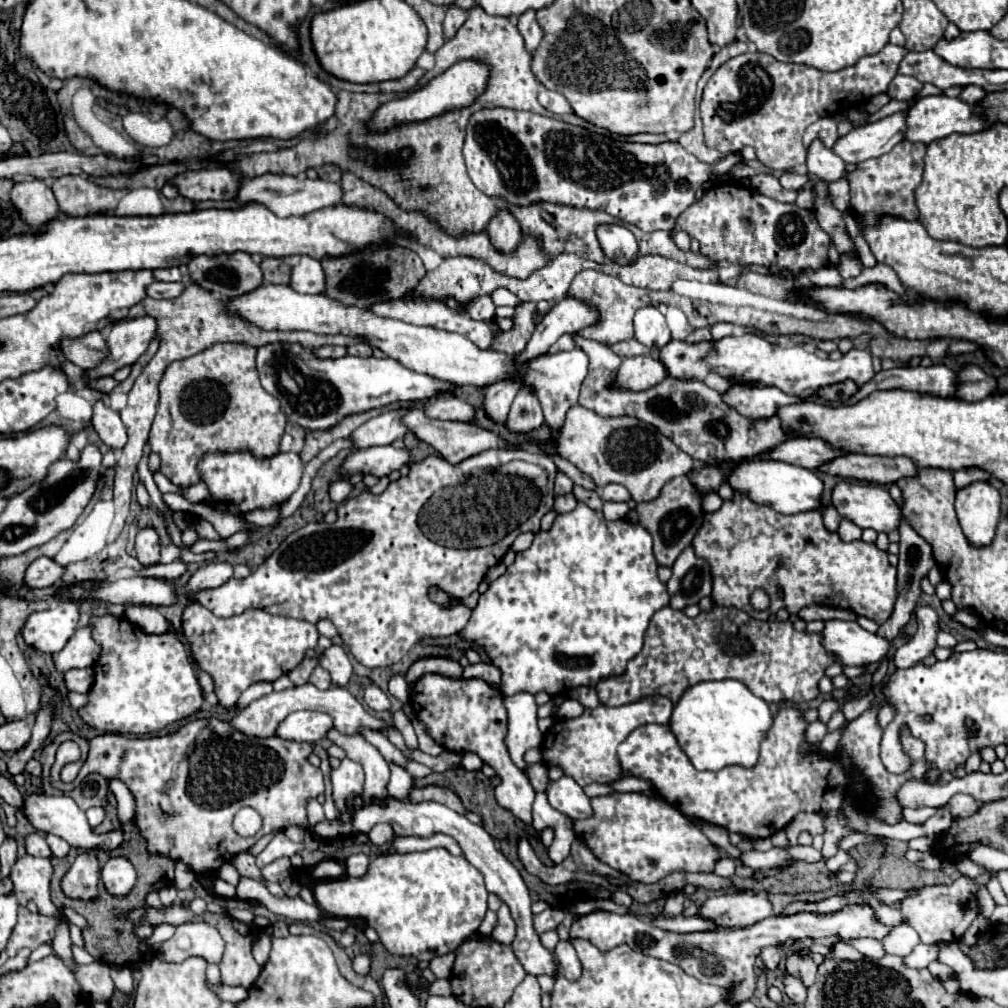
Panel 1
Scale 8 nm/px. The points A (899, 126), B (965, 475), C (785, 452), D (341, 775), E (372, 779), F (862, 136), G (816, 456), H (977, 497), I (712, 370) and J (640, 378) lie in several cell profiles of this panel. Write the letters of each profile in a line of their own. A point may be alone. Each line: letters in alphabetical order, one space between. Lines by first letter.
A F
B
C G
D
E
H
I
J

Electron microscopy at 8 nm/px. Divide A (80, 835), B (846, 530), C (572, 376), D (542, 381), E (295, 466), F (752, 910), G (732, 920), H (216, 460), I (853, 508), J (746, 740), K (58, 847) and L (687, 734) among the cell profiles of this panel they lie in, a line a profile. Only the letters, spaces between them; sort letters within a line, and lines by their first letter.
A
B
C D
E H
F G
I
J L
K

